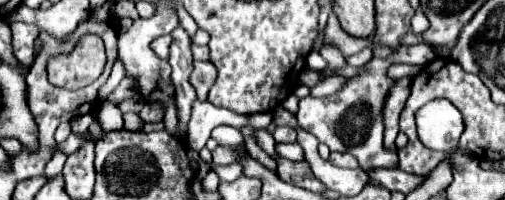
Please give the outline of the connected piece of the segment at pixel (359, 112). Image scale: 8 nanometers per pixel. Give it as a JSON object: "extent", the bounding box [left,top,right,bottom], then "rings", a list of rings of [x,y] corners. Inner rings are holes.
{"extent":[296,46,436,174],"rings":[[[402,46],[396,52],[392,52],[388,58],[372,58],[362,70],[348,78],[346,84],[332,96],[328,98],[302,98],[300,100],[300,110],[296,114],[298,124],[314,134],[322,144],[330,148],[330,152],[346,152],[352,154],[358,162],[360,168],[370,174],[378,168],[386,170],[396,170],[398,168],[398,154],[396,150],[386,150],[384,146],[384,102],[386,102],[386,92],[390,94],[390,88],[394,86],[394,80],[388,76],[388,68],[392,64],[418,64],[424,66],[436,58],[434,52],[424,52],[424,46]]]}

